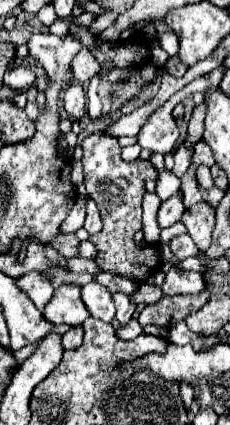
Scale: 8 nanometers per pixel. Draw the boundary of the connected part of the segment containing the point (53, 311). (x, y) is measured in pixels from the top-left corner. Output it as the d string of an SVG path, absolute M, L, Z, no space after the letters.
M67 284L55 290L51 302L47 304L43 316L51 324L67 324L81 326L83 320L89 318L89 312L81 300L81 290L75 284Z

